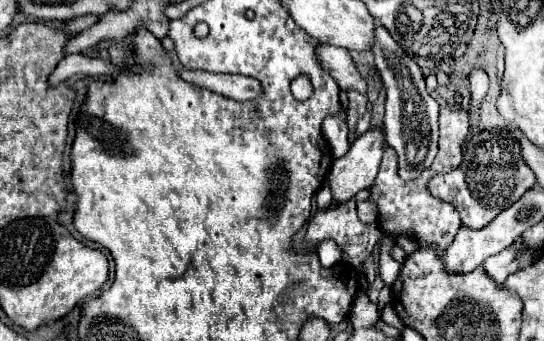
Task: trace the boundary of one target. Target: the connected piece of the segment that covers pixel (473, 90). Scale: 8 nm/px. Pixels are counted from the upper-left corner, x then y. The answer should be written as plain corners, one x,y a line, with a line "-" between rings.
482,70
470,74
470,124
478,122
478,106
488,92
488,76

